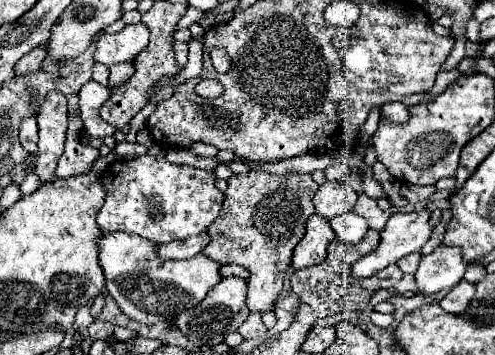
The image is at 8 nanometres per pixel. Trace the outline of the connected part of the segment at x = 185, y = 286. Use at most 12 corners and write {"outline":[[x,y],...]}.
{"outline":[[103,234],[99,264],[121,312],[175,320],[221,280],[203,254],[157,256],[137,234]]}

